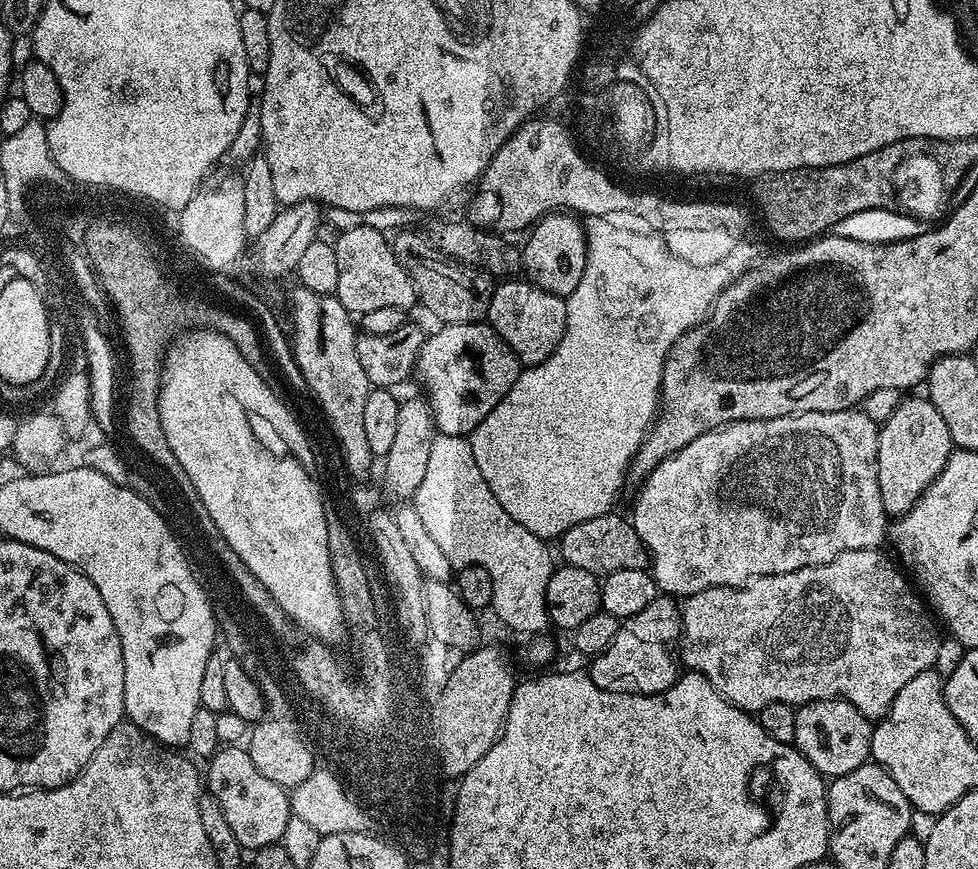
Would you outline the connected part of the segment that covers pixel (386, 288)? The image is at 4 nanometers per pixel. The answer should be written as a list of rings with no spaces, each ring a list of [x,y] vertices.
[[[360,225],[341,231],[336,237],[338,286],[334,294],[348,312],[363,314],[370,310],[383,310],[386,306],[408,310],[411,304],[417,303],[412,280],[398,262],[389,237],[383,231]]]

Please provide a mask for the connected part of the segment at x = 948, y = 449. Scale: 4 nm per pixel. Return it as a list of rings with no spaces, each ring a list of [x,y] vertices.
[[[920,396],[901,399],[894,414],[890,414],[878,428],[878,487],[882,506],[892,518],[905,516],[913,508],[934,478],[938,478],[954,451],[950,430],[946,430],[942,414],[938,414],[931,400]]]

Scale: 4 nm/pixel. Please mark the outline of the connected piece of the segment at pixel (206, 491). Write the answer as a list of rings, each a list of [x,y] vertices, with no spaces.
[[[189,331],[187,335],[176,341],[173,347],[168,349],[162,363],[160,374],[160,386],[164,390],[164,400],[160,400],[160,412],[164,412],[164,432],[168,432],[168,440],[172,440],[172,448],[176,448],[178,466],[183,468],[193,483],[197,496],[209,512],[214,526],[221,532],[234,554],[246,562],[250,574],[257,579],[262,587],[271,594],[278,606],[285,611],[286,616],[293,625],[305,628],[312,637],[320,642],[333,642],[344,638],[344,611],[340,605],[340,595],[336,589],[336,579],[332,573],[332,560],[327,544],[327,511],[324,506],[324,496],[320,493],[320,484],[316,481],[316,460],[312,457],[312,448],[308,445],[308,436],[304,433],[302,425],[296,421],[296,416],[280,401],[280,396],[271,387],[269,381],[258,376],[257,370],[242,358],[238,347],[228,337],[220,333],[209,331]]]

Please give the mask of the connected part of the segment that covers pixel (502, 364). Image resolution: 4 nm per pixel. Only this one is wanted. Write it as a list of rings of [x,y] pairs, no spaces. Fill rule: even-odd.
[[[487,322],[474,324],[445,324],[437,327],[436,333],[425,339],[420,357],[416,359],[414,369],[415,379],[420,379],[428,387],[426,399],[432,407],[432,417],[436,423],[437,433],[441,436],[467,437],[506,398],[510,386],[514,386],[516,379],[520,377],[522,365],[520,359],[506,346],[503,338],[496,333],[495,328]]]

